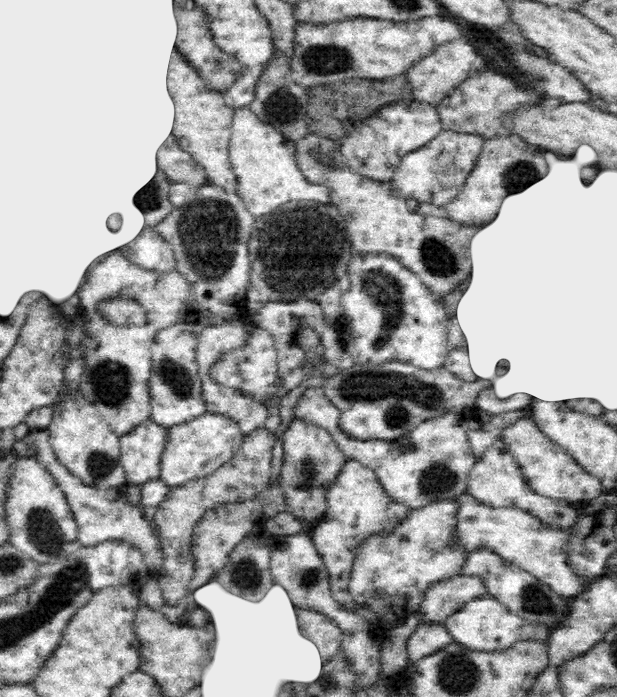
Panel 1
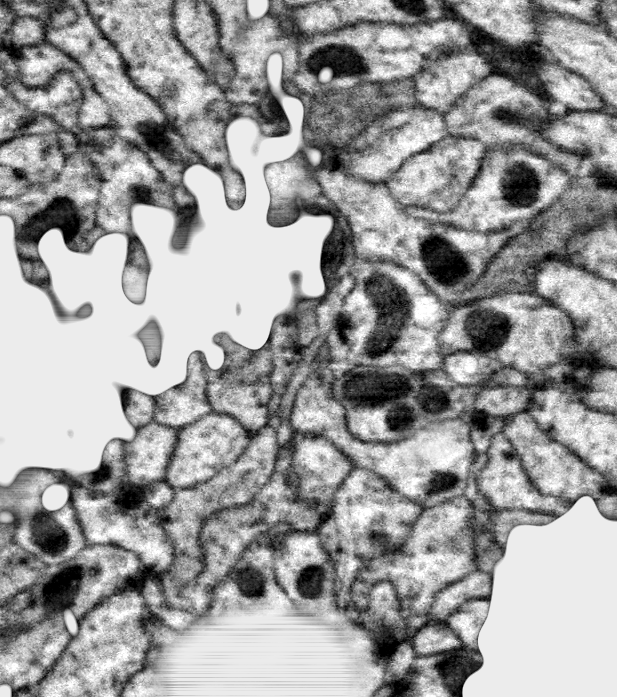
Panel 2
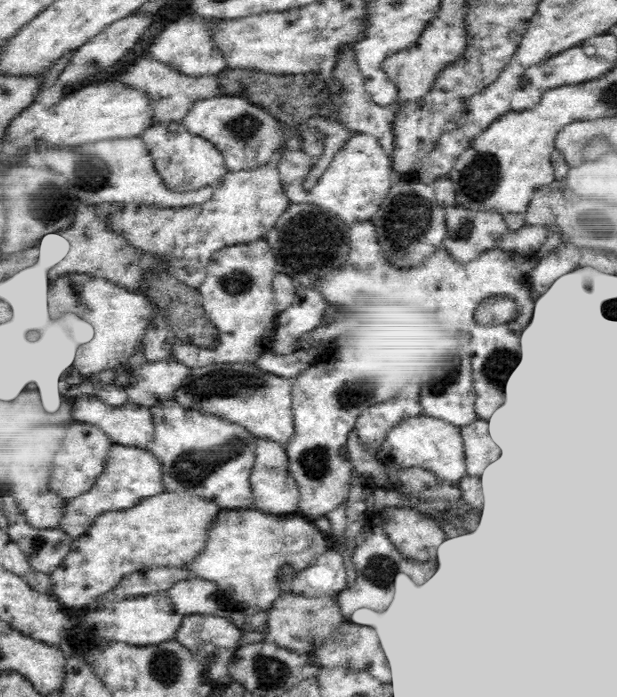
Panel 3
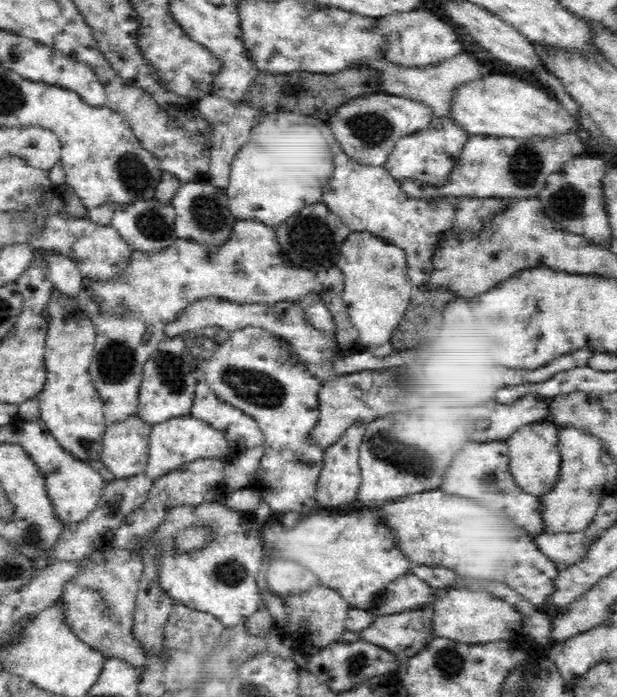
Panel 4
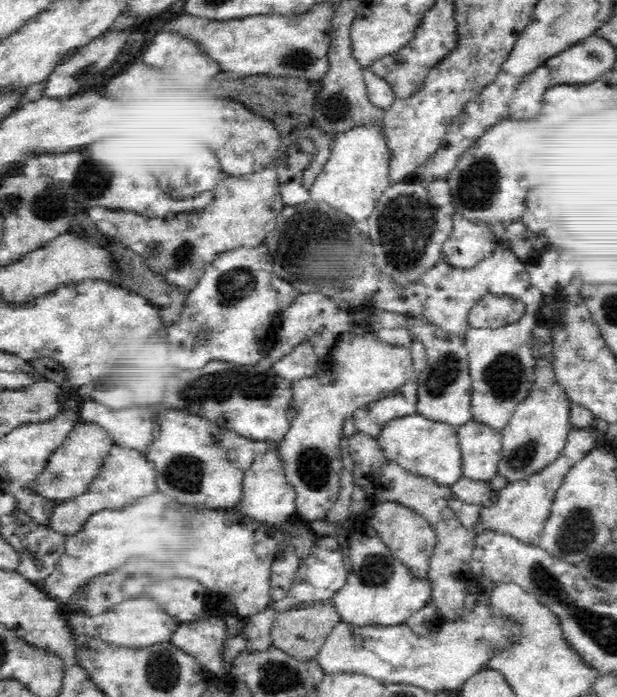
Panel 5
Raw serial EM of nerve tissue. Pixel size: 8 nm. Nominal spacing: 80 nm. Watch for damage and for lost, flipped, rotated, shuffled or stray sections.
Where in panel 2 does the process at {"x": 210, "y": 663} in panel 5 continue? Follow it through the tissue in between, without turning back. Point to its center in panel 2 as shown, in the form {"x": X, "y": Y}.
{"x": 434, "y": 637}

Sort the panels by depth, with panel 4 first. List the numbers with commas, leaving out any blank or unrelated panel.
4, 3, 5, 1, 2

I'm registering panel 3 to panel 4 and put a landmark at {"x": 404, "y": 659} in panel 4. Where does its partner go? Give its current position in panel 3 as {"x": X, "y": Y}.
{"x": 212, "y": 659}

